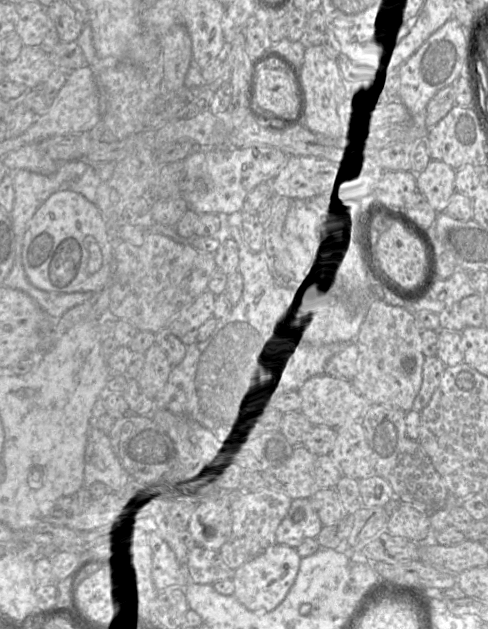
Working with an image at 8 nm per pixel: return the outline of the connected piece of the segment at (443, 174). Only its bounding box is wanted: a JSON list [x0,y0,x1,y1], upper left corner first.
[416,160,456,213]

